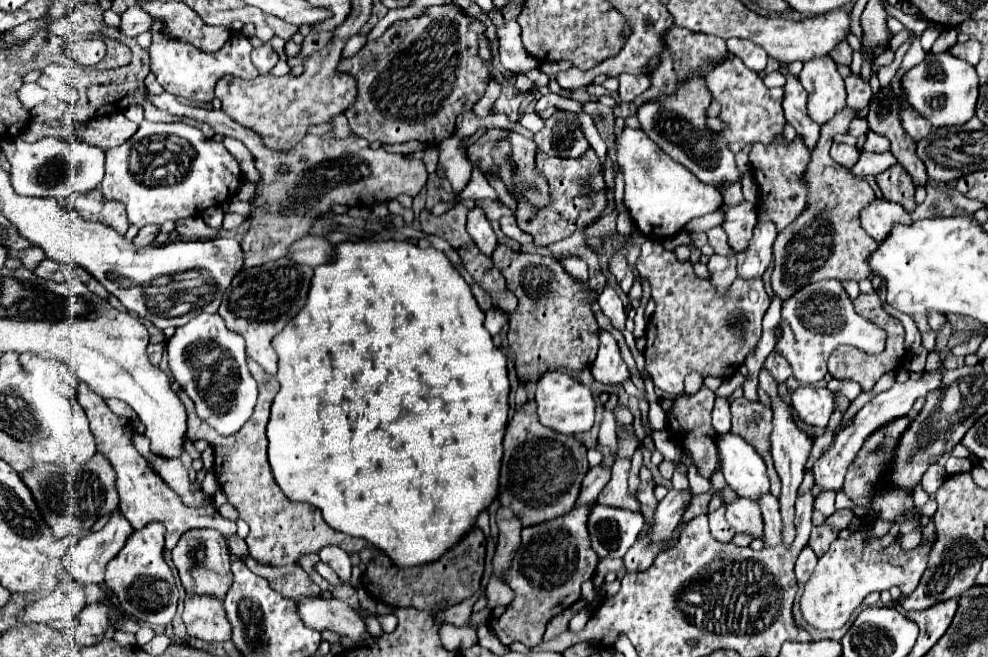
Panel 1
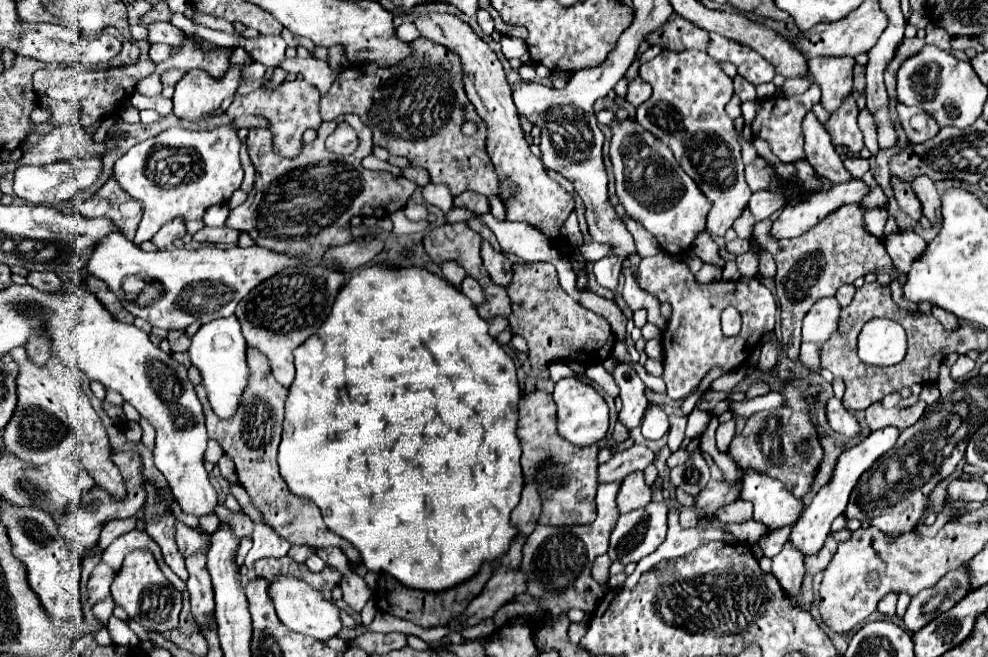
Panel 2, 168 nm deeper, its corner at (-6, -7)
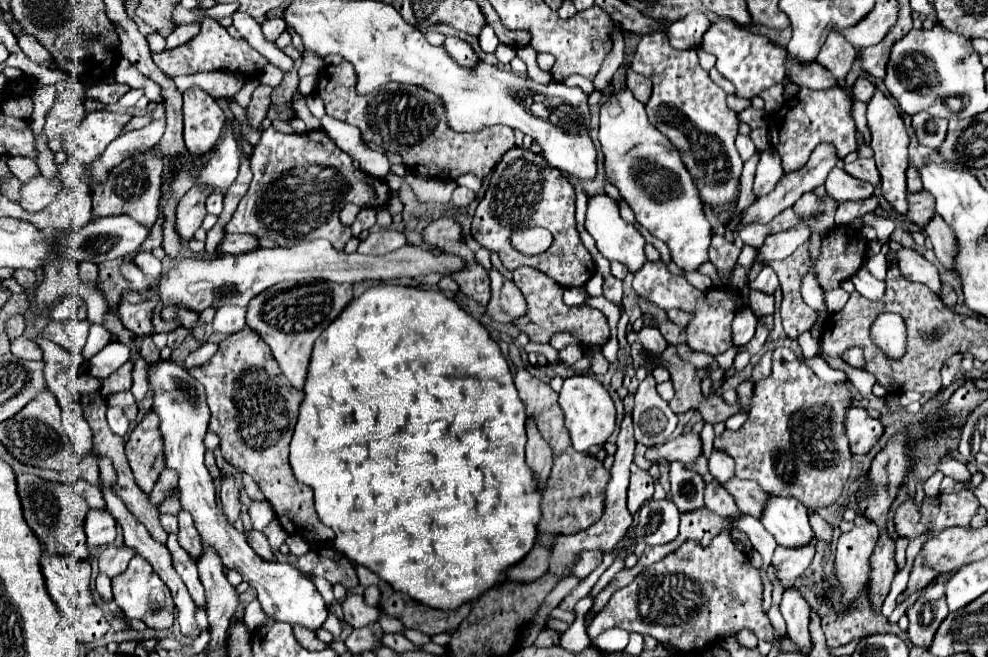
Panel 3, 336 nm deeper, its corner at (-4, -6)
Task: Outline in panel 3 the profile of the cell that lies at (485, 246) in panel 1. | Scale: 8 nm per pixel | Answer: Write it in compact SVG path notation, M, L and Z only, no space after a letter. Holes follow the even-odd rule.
M490 268L488 276L492 298L486 306L486 316L500 324L512 322L514 318L522 316L526 312L526 302L518 286L512 280L504 278L496 268Z

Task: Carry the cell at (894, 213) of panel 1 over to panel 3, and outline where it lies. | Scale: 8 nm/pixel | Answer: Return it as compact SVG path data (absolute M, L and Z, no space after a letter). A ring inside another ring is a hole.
M900 248L896 252L896 262L906 280L912 282L922 282L926 284L932 292L940 294L940 278L938 270L934 264L930 264L922 254L918 254L914 248Z

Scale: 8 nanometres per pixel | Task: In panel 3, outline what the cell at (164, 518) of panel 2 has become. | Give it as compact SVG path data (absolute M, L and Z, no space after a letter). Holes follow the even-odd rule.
M168 536L168 542L166 542L166 548L170 550L172 554L172 564L176 568L176 572L180 574L182 582L186 584L192 600L204 608L204 588L200 584L200 578L198 578L198 570L196 570L196 564L190 560L190 556L186 552L182 552L180 544L178 544L178 536Z

